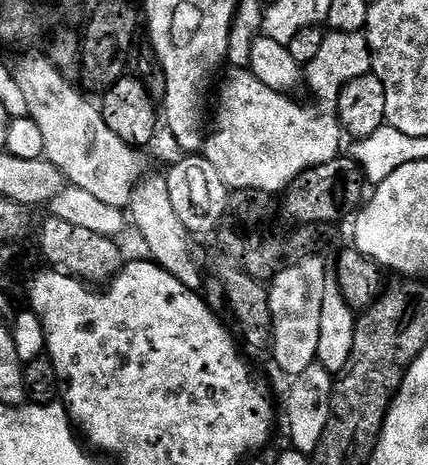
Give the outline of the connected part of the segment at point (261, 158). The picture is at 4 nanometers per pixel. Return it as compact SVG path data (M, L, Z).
M233 71L222 83L221 94L215 97L217 122L214 125L212 122L211 132L206 136L203 156L215 171L219 171L230 190L258 189L277 195L288 189L312 165L326 165L342 156L343 130L336 116L332 112L316 113L293 99L290 94L267 87L267 83L259 83L257 76L248 71Z

